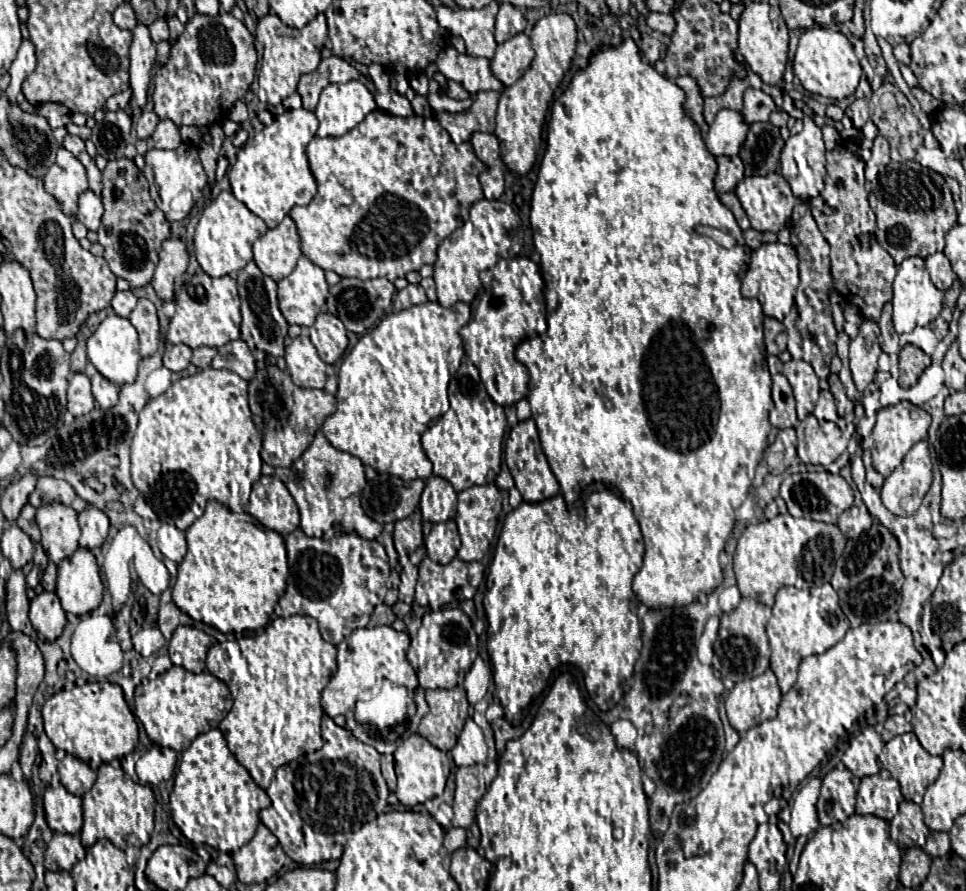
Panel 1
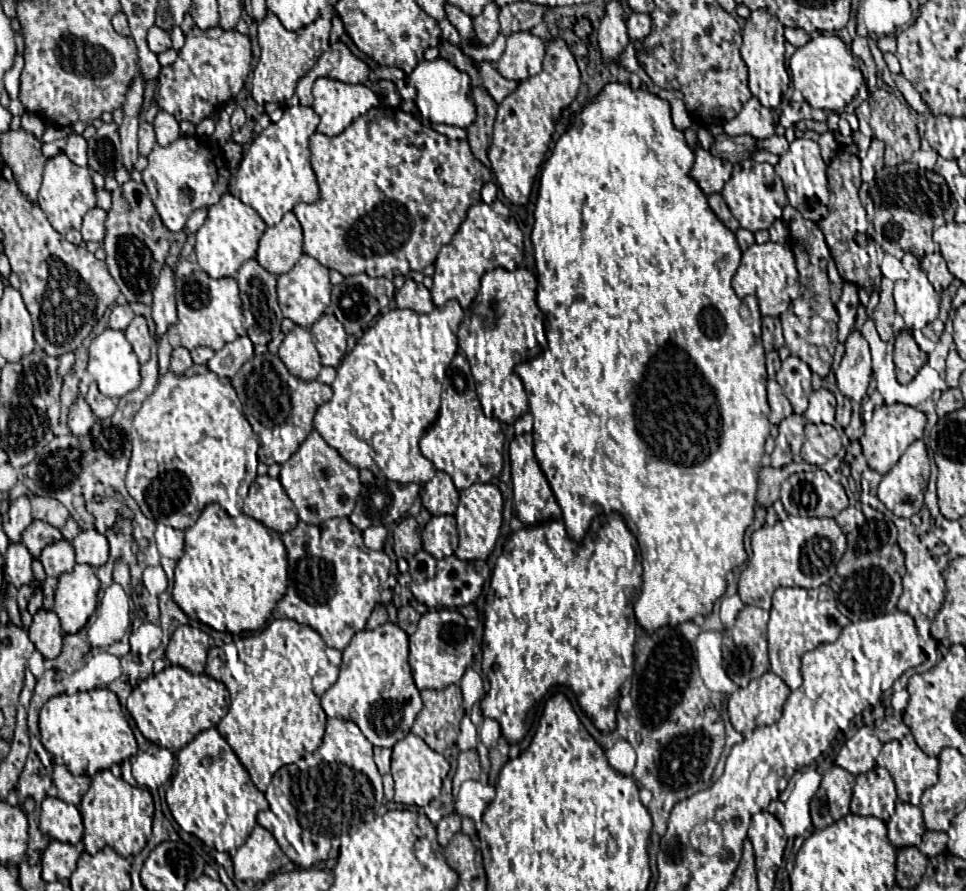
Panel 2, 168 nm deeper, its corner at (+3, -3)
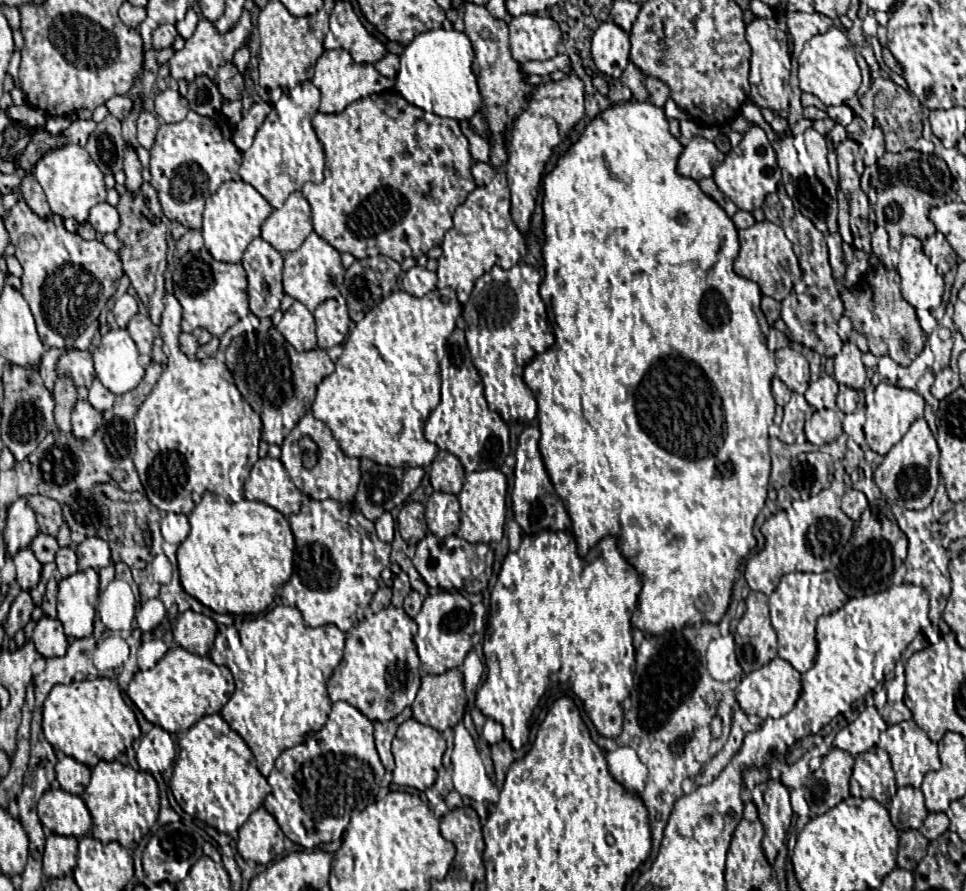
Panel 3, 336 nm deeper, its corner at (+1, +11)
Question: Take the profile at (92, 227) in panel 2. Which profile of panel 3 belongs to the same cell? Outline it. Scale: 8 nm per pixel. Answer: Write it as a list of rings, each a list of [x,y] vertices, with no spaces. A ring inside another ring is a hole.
[[[103,202],[103,204],[97,204],[97,206],[91,208],[89,224],[99,234],[109,234],[109,232],[115,232],[119,228],[119,214],[117,214],[117,210],[113,206]]]

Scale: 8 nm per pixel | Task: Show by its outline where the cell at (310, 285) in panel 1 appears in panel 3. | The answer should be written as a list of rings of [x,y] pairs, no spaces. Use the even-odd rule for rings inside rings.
[[[311,232],[299,250],[289,252],[285,256],[285,272],[283,272],[283,288],[285,294],[303,302],[311,312],[329,298],[339,296],[339,284],[343,282],[345,268],[341,264],[341,254],[321,236]]]

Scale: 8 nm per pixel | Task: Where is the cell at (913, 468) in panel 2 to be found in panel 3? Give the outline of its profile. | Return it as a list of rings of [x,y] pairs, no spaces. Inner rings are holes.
[[[919,418],[911,424],[907,434],[885,454],[885,460],[881,466],[875,470],[873,480],[879,486],[879,490],[899,504],[901,508],[907,510],[923,510],[931,504],[937,484],[939,484],[939,470],[937,470],[937,460],[939,460],[939,446],[929,430],[925,418]]]

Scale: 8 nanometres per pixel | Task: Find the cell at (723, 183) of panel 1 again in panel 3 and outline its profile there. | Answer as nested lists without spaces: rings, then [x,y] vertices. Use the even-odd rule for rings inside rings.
[[[703,136],[691,138],[679,156],[677,172],[685,178],[701,180],[713,174],[713,170],[723,162],[725,154],[717,150],[717,146],[711,140],[705,140]]]

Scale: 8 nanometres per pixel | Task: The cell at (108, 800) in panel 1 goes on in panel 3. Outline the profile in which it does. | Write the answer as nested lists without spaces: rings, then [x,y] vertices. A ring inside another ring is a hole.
[[[99,762],[91,768],[91,782],[83,792],[83,800],[93,816],[93,838],[103,844],[119,842],[129,848],[133,842],[139,842],[150,830],[150,824],[157,821],[160,802],[159,788],[155,778],[147,772],[133,770],[121,762]]]

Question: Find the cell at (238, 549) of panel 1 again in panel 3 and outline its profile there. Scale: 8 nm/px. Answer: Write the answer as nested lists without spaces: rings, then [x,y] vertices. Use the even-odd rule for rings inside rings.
[[[205,492],[203,500],[189,514],[191,532],[179,544],[177,564],[181,574],[181,586],[187,594],[197,598],[203,606],[215,612],[229,614],[257,614],[263,612],[275,598],[275,590],[285,584],[293,572],[295,538],[289,528],[289,520],[263,502],[227,502],[213,492]]]

